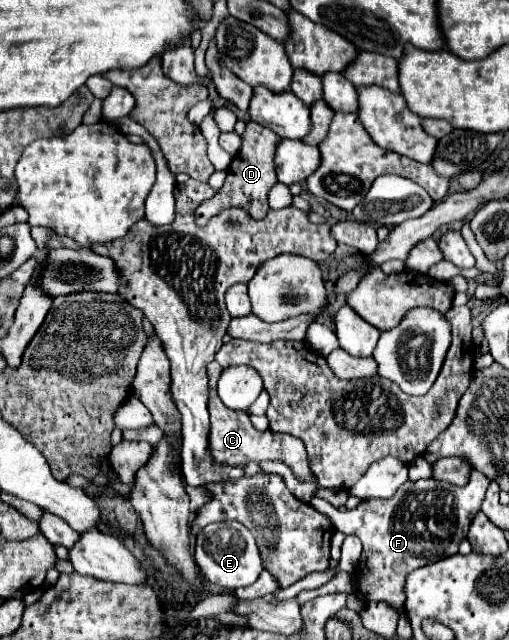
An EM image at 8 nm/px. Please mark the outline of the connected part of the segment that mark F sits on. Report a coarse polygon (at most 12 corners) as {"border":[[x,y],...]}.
{"border":[[490,480],[404,482],[388,500],[310,504],[362,540],[366,602],[404,614],[406,576],[452,556]]}

